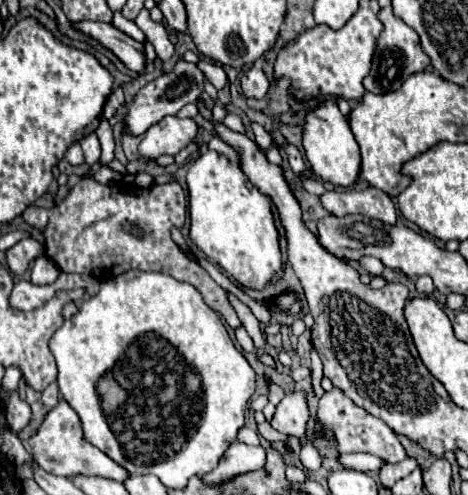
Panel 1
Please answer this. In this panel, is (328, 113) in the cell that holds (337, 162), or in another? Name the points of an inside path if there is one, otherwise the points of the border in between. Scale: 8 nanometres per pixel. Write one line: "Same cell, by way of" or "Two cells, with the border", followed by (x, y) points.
Same cell, by way of (345, 157)

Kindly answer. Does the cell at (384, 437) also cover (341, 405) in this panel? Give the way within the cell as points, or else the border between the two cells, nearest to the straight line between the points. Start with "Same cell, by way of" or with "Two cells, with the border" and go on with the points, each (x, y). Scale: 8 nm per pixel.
Same cell, by way of (384, 432), (369, 422), (348, 405)

